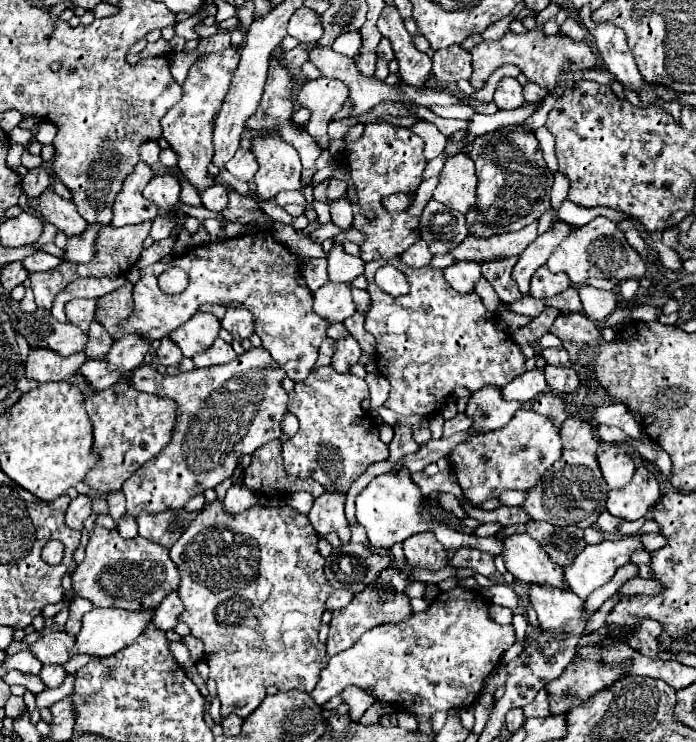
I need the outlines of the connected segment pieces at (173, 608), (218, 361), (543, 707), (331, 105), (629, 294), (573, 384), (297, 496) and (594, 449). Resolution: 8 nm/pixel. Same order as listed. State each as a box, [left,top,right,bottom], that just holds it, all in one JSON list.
[[154,593,182,631],[192,337,236,367],[522,691,548,717],[298,77,348,151],[620,279,640,299],[544,365,578,393],[286,493,314,513],[522,417,608,529]]

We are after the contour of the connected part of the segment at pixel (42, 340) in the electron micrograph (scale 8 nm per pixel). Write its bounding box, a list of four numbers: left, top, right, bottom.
[16,309,88,355]

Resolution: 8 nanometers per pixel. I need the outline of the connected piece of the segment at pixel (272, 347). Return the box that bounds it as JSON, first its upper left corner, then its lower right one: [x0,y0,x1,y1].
[118,231,330,383]

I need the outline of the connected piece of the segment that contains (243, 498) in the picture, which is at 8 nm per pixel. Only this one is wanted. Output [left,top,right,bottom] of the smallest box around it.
[224,483,258,513]

